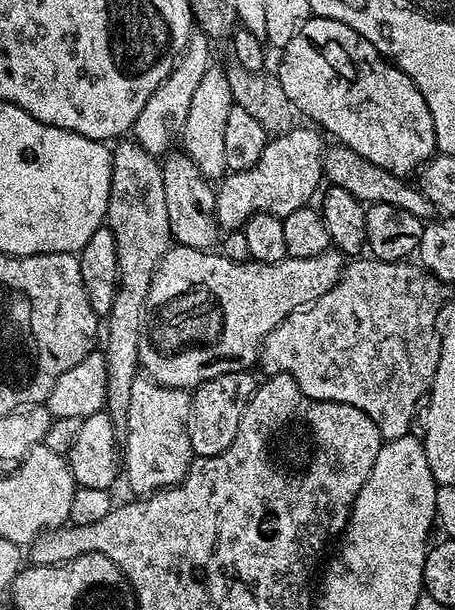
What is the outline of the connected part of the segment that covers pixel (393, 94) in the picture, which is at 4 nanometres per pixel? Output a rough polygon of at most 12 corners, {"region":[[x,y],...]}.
{"region":[[337,19],[278,78],[305,120],[401,177],[437,154],[418,85]]}

